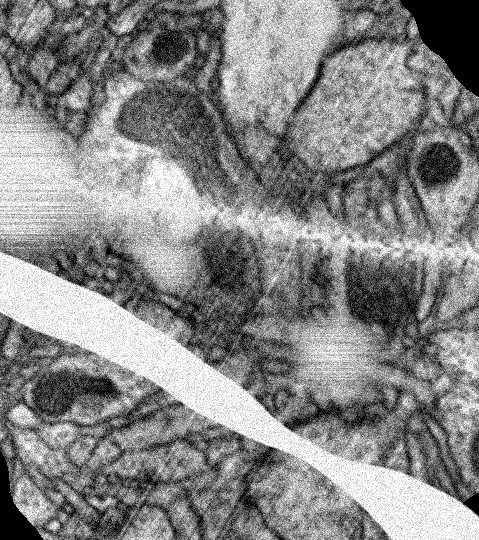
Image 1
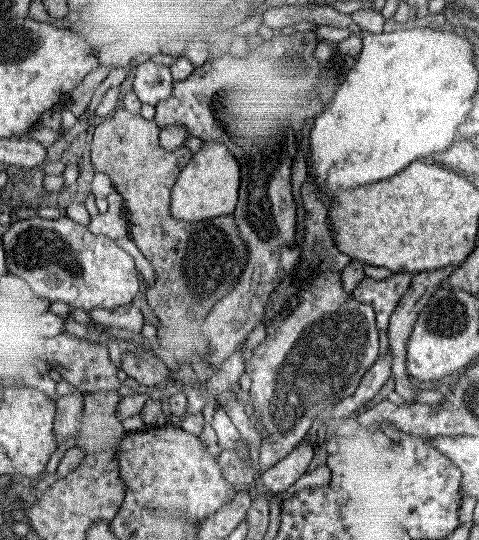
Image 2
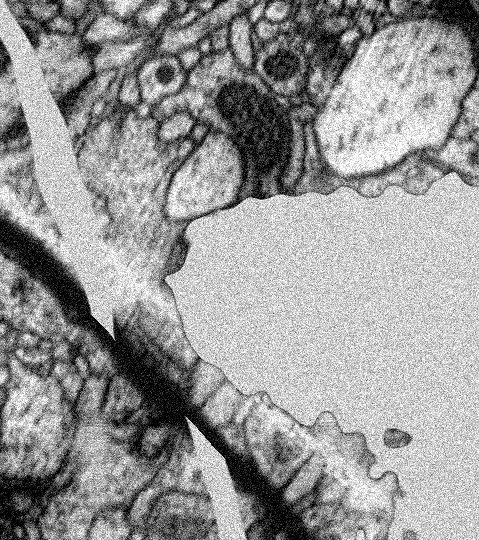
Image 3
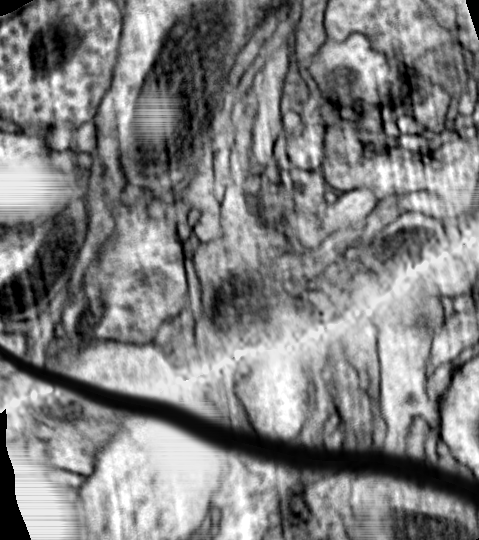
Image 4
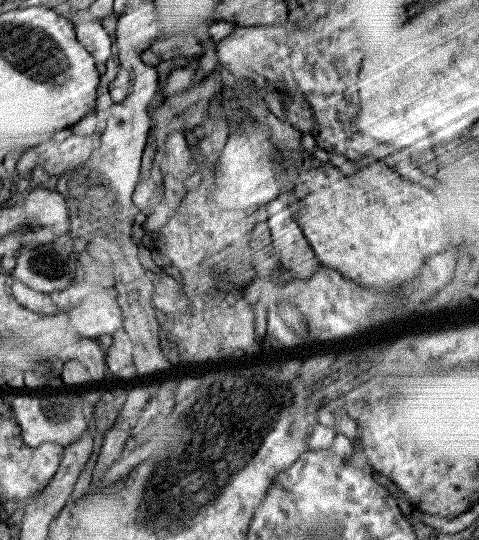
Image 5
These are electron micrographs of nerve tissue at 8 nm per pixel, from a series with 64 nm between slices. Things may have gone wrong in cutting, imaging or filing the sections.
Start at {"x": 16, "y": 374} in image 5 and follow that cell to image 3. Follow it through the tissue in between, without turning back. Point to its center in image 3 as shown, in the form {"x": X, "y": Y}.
{"x": 34, "y": 357}

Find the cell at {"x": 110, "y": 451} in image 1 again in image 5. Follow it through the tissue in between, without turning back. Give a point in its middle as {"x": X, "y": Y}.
{"x": 100, "y": 314}

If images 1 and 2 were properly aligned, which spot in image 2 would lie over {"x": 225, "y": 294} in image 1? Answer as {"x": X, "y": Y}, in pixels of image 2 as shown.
{"x": 185, "y": 285}

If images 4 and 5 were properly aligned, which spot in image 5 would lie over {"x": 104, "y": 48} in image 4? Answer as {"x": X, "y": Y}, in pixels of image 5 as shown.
{"x": 273, "y": 510}

